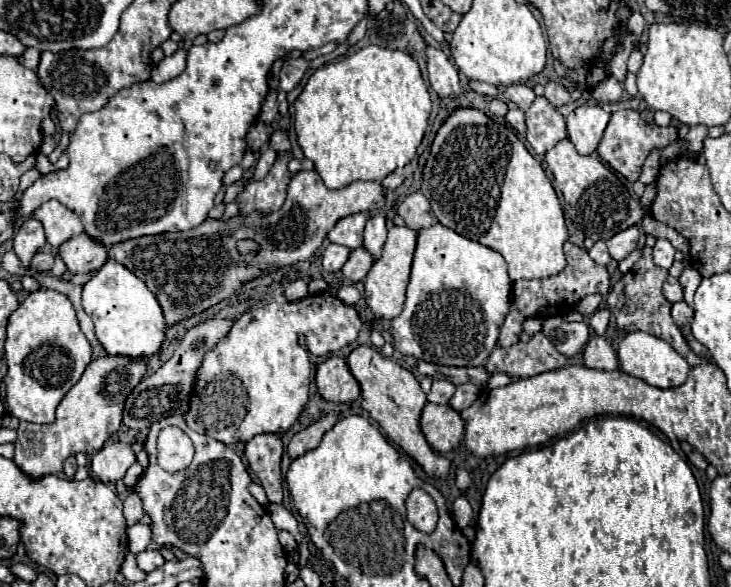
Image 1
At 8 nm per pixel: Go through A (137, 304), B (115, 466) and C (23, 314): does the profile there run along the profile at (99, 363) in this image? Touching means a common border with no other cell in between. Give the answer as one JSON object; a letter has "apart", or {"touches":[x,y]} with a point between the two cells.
{"A":{"touches":[128,355]},"B":{"touches":[98,450]},"C":{"touches":[60,400]}}

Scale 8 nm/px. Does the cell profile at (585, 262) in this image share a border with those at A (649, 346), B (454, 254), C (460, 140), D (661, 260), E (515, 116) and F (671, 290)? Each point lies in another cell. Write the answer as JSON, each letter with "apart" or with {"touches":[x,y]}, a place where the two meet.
{"A":"apart","B":{"touches":[506,314]},"C":{"touches":[549,275]},"D":"apart","E":"apart","F":"apart"}

